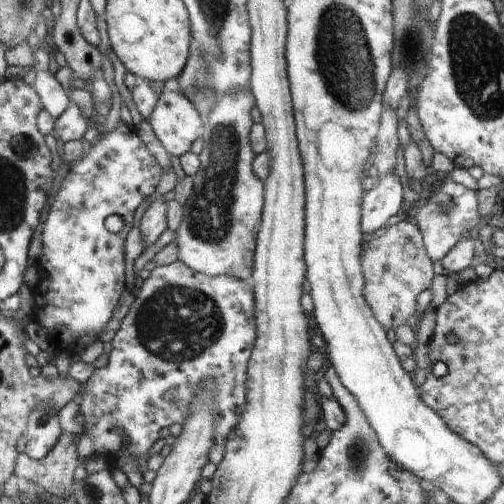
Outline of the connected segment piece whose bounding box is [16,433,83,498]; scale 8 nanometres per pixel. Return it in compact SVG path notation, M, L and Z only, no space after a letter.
M74 433L63 434L54 450L43 458L36 460L27 452L21 453L17 462L18 477L29 482L36 482L48 488L60 498L69 498L74 491L76 468L83 463L78 456L79 441Z

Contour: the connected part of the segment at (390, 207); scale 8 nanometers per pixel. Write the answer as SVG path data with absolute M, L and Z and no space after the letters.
M401 176L376 178L372 188L362 195L362 230L367 235L380 230L390 216L400 210L402 204Z

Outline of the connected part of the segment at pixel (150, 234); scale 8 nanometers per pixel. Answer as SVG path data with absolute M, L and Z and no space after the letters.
M163 195L150 203L143 215L140 227L143 240L146 242L145 248L158 242L160 236L170 228L168 220L169 210L170 203L164 200Z

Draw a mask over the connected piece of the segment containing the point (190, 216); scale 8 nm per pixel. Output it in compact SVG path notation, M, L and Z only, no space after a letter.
M250 88L230 90L219 105L211 112L202 133L203 162L200 172L194 177L194 196L185 204L185 216L178 230L176 242L180 248L180 260L190 268L210 276L230 275L250 281L252 258L258 226L265 206L265 185L254 174L253 162L256 155L250 144L250 131L253 128L251 111L255 104Z

